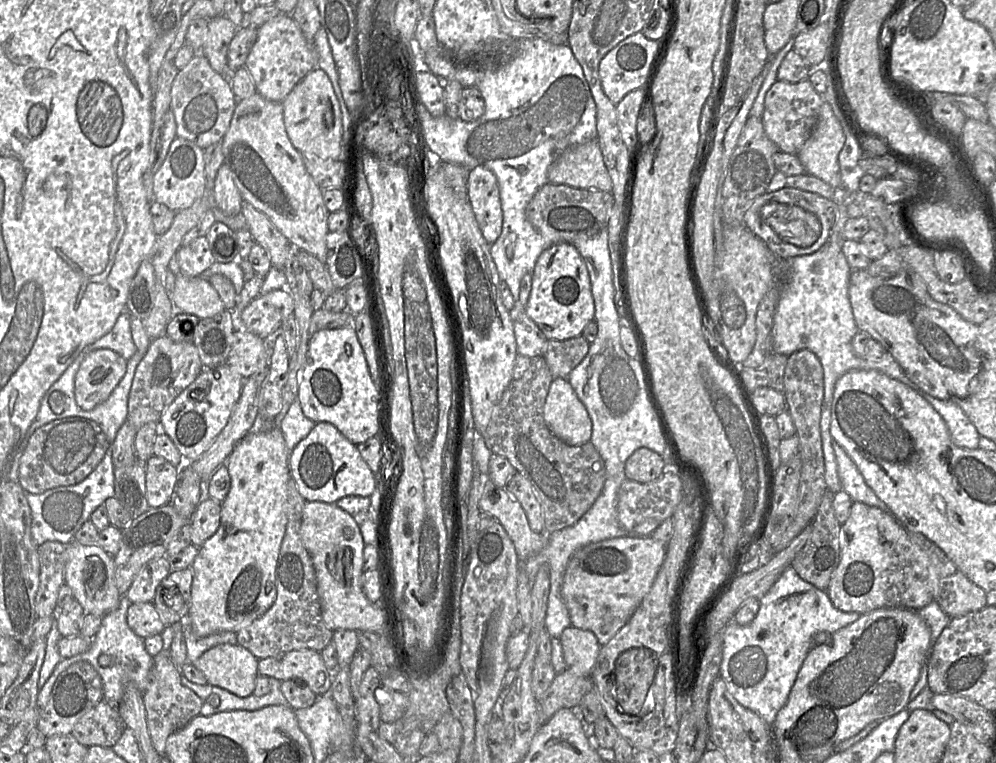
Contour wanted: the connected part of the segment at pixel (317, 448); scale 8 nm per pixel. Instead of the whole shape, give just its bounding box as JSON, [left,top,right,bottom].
[289,422,375,503]

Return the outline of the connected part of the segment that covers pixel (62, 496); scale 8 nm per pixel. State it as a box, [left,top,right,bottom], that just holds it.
[26,448,115,545]

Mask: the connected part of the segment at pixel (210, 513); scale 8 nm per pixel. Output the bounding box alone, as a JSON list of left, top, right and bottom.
[191,497,221,547]

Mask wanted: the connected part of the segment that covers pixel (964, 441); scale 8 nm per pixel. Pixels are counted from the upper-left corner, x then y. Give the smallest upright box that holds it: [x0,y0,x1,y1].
[907,384,980,449]

